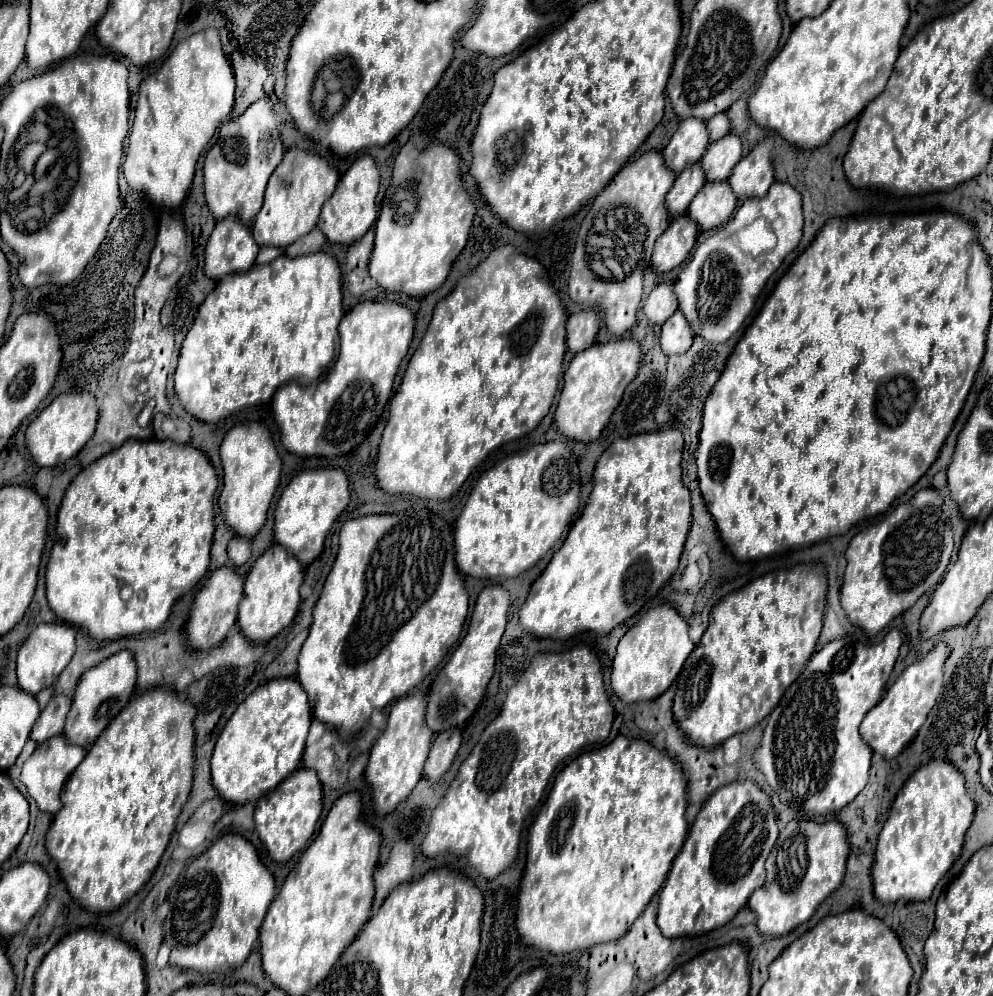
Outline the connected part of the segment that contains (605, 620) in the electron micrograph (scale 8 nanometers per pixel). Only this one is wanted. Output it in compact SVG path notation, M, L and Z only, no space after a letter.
M668 428L668 430L656 430L656 432L642 432L642 434L628 436L628 438L616 438L604 450L604 454L598 458L596 468L594 468L594 488L592 488L592 494L590 494L590 502L586 504L582 516L574 522L574 526L568 532L564 544L554 552L554 556L552 556L550 564L546 566L546 570L542 572L542 576L532 584L532 588L528 592L528 598L526 598L526 602L524 602L522 610L520 610L520 626L526 632L530 632L530 634L534 634L538 638L556 638L556 640L564 640L564 638L570 638L570 636L574 636L578 632L586 632L586 630L608 634L614 626L618 626L626 618L634 616L666 584L666 580L678 568L678 560L680 560L680 554L682 554L684 542L688 538L690 524L692 524L690 492L684 486L684 482L682 482L682 466L680 466L680 462L682 462L682 448L684 448L682 432L676 430L676 428Z

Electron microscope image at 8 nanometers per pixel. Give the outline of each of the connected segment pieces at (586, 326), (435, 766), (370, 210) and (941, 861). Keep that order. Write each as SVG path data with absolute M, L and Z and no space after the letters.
M584 310L570 314L566 322L566 332L568 332L568 350L570 352L582 352L590 348L596 342L596 334L600 330L600 318L594 310Z
M462 728L444 730L434 738L432 750L424 764L424 776L430 782L436 782L452 766L460 744L462 744Z
M360 156L340 178L336 192L324 202L324 208L320 212L318 228L326 234L330 242L338 244L352 244L360 236L366 234L366 230L376 222L376 194L380 186L380 172L372 156Z
M930 760L928 764L922 764L920 768L914 770L914 774L906 780L902 790L892 802L890 816L878 836L878 846L876 846L876 860L872 868L872 878L874 878L874 894L880 902L918 902L918 900L928 900L938 884L938 880L950 870L950 866L956 862L960 856L962 844L964 844L964 834L970 828L974 818L974 802L968 796L968 790L964 786L964 776L944 760Z

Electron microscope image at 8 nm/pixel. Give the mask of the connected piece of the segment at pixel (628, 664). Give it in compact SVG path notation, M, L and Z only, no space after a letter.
M664 604L650 608L618 642L612 662L612 690L624 702L652 700L664 694L694 650L694 642L690 640L688 630L688 622L672 606Z

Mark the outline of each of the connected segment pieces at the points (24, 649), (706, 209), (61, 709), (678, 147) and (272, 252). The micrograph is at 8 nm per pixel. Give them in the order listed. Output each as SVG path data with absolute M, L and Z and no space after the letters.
M64 622L38 624L18 650L18 660L16 660L18 686L22 690L26 690L28 694L36 696L40 690L44 690L56 682L60 672L72 660L74 652L76 652L76 628L74 626L64 624Z
M706 182L688 206L688 216L702 228L712 230L730 220L736 210L736 194L728 182Z
M54 694L48 702L48 706L40 712L34 728L32 728L32 734L30 738L34 742L44 742L52 736L60 736L62 730L64 730L64 722L66 722L66 716L70 712L70 706L72 704L72 696L68 694Z
M682 120L668 146L662 150L666 166L678 174L680 170L684 170L686 162L700 160L708 144L710 138L704 120Z
M260 248L256 264L268 264L268 262L276 260L276 256L280 256L280 254L282 254L280 248Z

